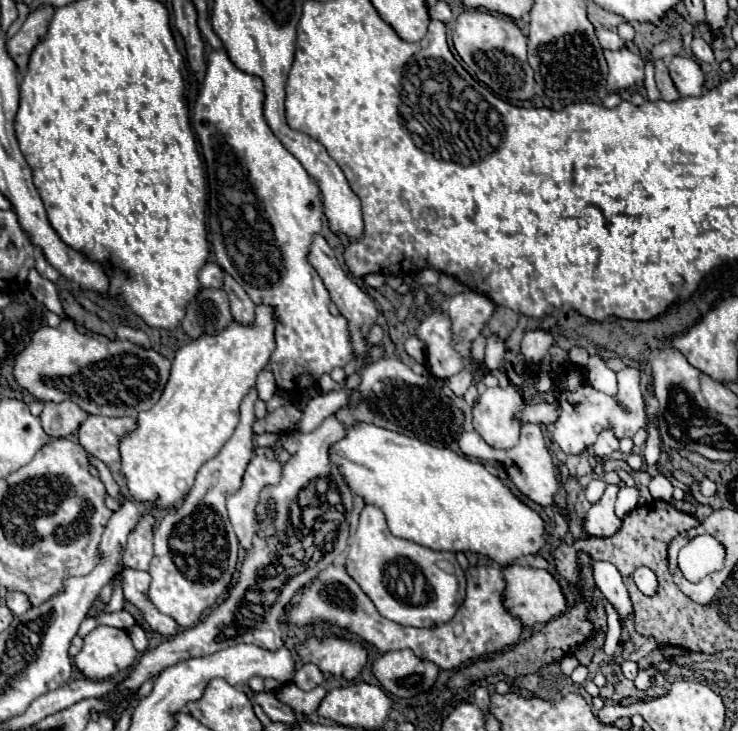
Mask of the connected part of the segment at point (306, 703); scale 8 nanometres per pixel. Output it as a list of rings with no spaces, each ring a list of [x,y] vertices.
[[[286,683],[276,697],[282,703],[286,703],[288,707],[292,707],[294,713],[310,715],[310,713],[314,713],[318,709],[318,705],[324,699],[324,695],[326,695],[324,687],[316,687],[312,691],[302,691],[294,683]]]

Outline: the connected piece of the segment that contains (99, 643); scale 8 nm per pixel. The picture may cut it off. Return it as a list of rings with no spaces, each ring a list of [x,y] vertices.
[[[98,625],[84,637],[84,647],[74,657],[74,663],[88,679],[110,679],[130,669],[136,657],[138,651],[124,629]]]

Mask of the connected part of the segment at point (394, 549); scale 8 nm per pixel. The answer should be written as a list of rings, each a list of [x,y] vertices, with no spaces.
[[[366,505],[360,513],[360,525],[348,551],[346,571],[370,597],[382,617],[406,627],[434,627],[456,615],[456,593],[460,589],[458,577],[444,571],[438,561],[458,563],[456,555],[450,551],[432,551],[394,537],[388,531],[384,513],[374,505]]]

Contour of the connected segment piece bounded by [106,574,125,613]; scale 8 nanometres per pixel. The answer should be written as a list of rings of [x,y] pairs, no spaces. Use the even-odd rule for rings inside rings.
[[[117,574],[111,581],[113,584],[113,594],[110,601],[107,603],[106,609],[108,609],[108,613],[116,612],[122,610],[124,607],[124,594],[121,585],[121,577]]]

